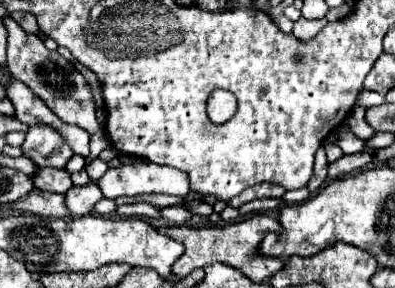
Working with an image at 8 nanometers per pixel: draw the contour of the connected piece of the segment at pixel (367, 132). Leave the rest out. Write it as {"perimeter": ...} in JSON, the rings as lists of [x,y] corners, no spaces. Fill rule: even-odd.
{"perimeter":[[[354,107],[354,109],[350,111],[350,115],[348,115],[348,119],[344,121],[344,125],[346,125],[358,139],[362,139],[364,143],[368,143],[368,141],[374,137],[376,131],[368,125],[364,113],[366,113],[366,111],[364,111],[362,107]]]}

